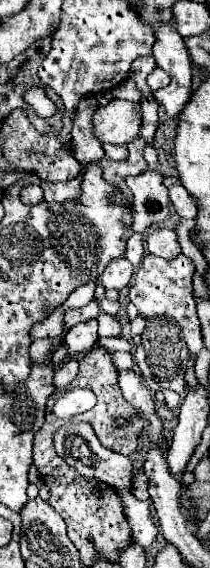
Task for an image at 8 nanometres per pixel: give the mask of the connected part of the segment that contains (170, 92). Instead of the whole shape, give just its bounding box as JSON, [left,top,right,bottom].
[152,24,192,118]

